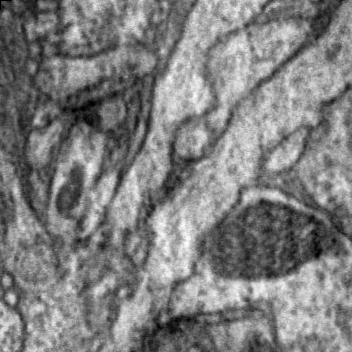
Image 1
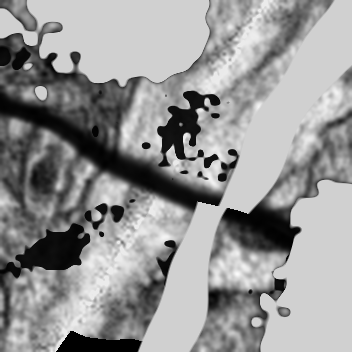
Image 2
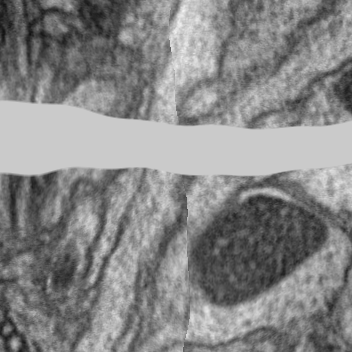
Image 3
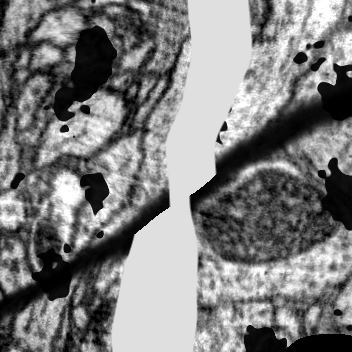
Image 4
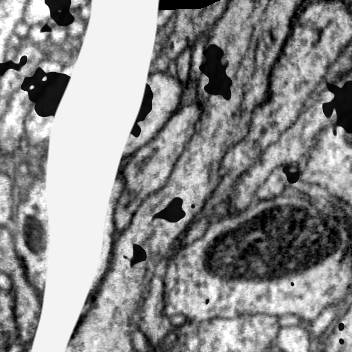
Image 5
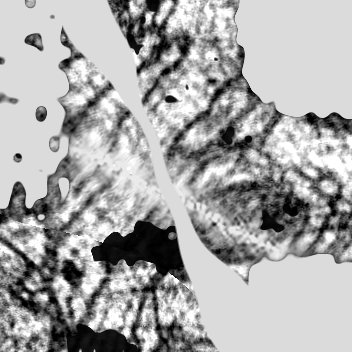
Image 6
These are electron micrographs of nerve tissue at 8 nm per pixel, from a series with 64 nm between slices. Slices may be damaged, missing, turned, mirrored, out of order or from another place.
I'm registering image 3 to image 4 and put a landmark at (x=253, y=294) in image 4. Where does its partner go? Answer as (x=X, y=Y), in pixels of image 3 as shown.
(x=235, y=335)

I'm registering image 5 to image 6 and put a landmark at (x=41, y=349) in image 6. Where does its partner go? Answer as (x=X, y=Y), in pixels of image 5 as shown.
(x=11, y=329)

